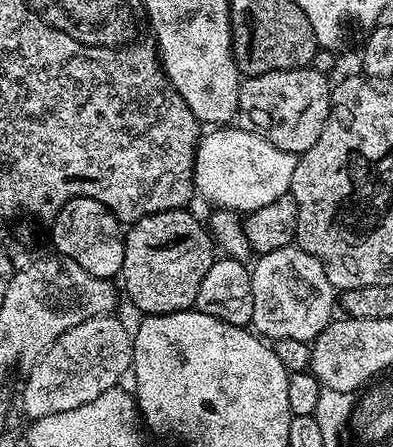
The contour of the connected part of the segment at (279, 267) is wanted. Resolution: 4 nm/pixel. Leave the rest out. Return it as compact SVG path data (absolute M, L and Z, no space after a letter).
M296 244L279 251L260 254L252 262L251 291L252 328L270 342L297 339L311 343L335 317L335 290L327 279L325 268L321 266L319 259L303 252Z

